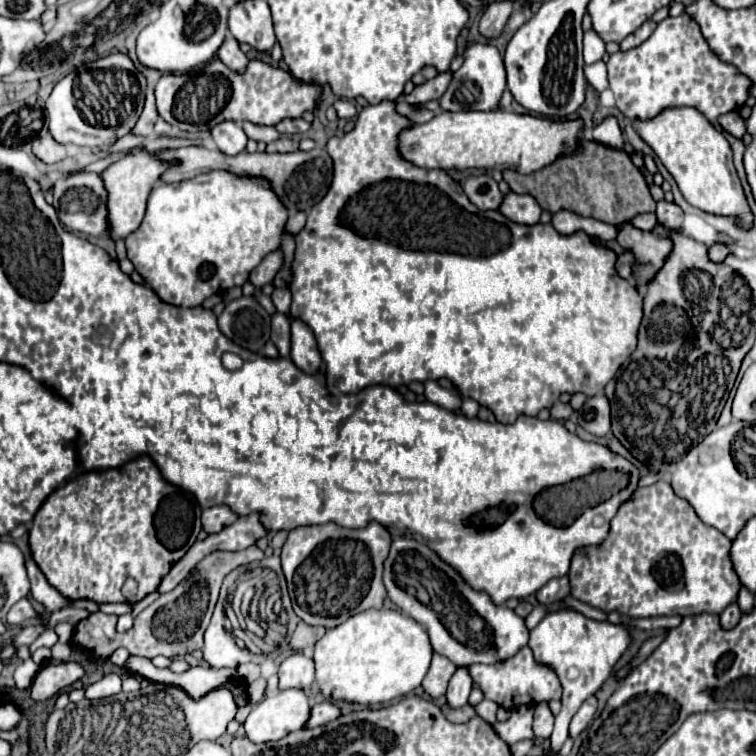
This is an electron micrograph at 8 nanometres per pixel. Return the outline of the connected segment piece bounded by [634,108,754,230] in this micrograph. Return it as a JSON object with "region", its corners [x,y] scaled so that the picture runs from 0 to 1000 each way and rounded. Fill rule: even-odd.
{"region":[[[886,143],[860,161],[839,161],[839,169],[889,230],[910,270],[937,283],[966,286],[981,304],[995,302],[997,286],[968,214],[968,196],[958,177],[950,175],[921,143]]]}

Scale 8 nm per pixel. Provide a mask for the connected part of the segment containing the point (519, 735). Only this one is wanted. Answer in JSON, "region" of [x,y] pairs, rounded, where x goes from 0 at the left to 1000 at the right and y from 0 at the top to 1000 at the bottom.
{"region":[[[696,931],[696,934],[688,934],[688,937],[677,939],[677,947],[672,952],[653,955],[653,966],[672,987],[677,987],[688,979],[706,976],[704,950],[706,950],[706,934]]]}

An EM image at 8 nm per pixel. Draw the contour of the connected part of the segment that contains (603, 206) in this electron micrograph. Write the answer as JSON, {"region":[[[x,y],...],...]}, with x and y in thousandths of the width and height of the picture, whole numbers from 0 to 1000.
{"region":[[[772,185],[757,206],[738,209],[733,217],[704,228],[698,233],[680,225],[664,228],[675,251],[683,257],[701,257],[725,280],[757,278],[759,283],[788,288],[804,296],[820,296],[852,280],[865,280],[868,267],[860,259],[849,228],[836,217],[825,198],[796,193],[786,185]]]}

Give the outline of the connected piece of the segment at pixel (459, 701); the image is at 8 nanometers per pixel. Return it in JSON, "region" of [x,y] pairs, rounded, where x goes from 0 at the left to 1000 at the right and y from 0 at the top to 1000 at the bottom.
{"region":[[[608,881],[601,889],[601,894],[598,894],[595,905],[593,905],[593,915],[590,915],[593,931],[601,934],[601,937],[619,931],[622,913],[624,913],[624,894],[619,894],[619,884],[616,881]]]}

